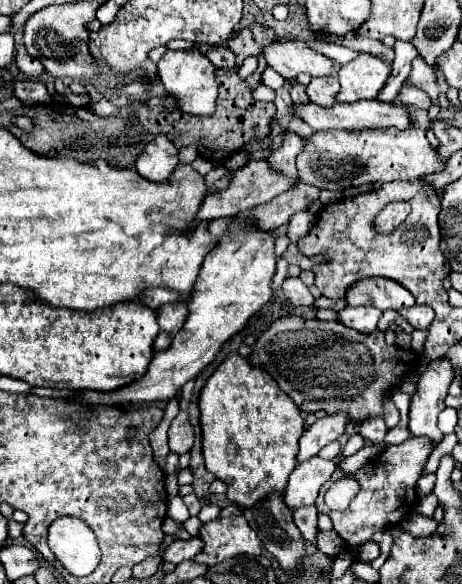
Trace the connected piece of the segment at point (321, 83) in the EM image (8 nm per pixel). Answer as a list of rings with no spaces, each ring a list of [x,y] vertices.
[[[330,75],[330,77],[316,77],[310,81],[310,85],[306,87],[306,93],[310,97],[312,103],[322,105],[322,107],[330,107],[336,99],[336,93],[340,89],[338,77]]]

